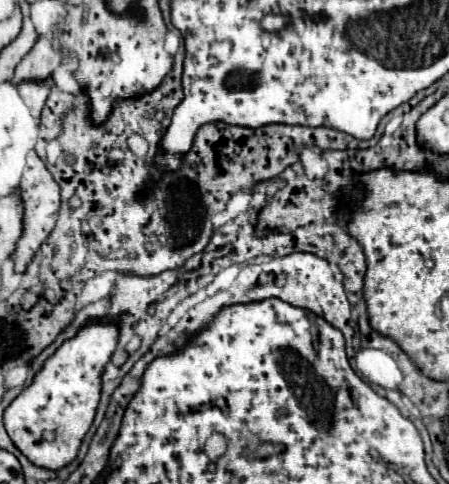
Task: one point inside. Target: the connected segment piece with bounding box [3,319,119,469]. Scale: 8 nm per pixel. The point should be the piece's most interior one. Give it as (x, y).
(63, 396)

